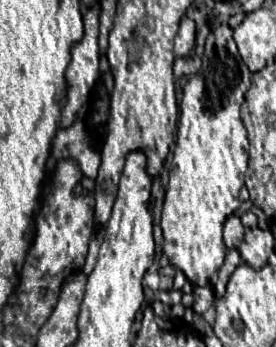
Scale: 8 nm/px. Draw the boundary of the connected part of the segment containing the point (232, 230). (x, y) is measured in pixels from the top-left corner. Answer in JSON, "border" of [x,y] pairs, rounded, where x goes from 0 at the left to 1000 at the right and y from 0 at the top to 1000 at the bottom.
{"border":[[[833,620],[812,643],[812,700],[826,718],[862,718],[884,689],[884,654],[855,620]]]}

